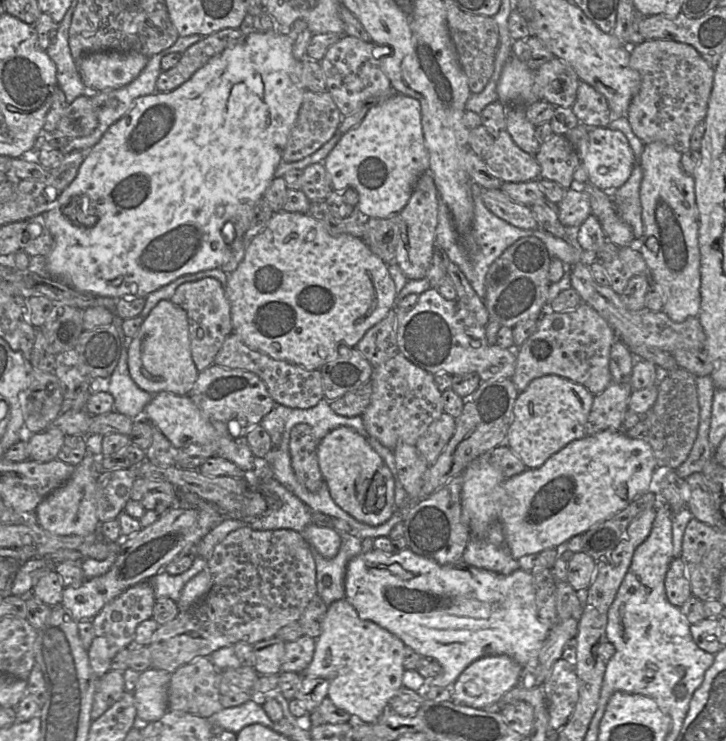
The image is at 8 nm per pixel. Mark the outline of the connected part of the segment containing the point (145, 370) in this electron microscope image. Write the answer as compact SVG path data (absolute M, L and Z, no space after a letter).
M168 299L158 302L144 319L137 334L129 339L129 373L142 390L153 395L171 392L176 395L189 395L198 374L190 347L187 313Z

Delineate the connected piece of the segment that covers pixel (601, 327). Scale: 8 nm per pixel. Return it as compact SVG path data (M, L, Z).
M586 303L562 312L546 310L535 332L516 351L516 367L511 380L520 393L536 378L559 375L598 395L612 383L609 363L616 338L608 322Z

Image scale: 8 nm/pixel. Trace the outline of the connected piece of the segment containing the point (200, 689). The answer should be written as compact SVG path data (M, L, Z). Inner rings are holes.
M196 657L171 674L168 688L168 707L209 718L221 711L220 674L209 657Z

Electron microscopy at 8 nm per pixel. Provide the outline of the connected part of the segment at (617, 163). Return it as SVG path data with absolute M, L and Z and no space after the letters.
M598 126L590 128L588 137L587 153L581 159L587 170L587 181L607 193L619 188L628 180L634 167L634 154L626 136L619 130Z

